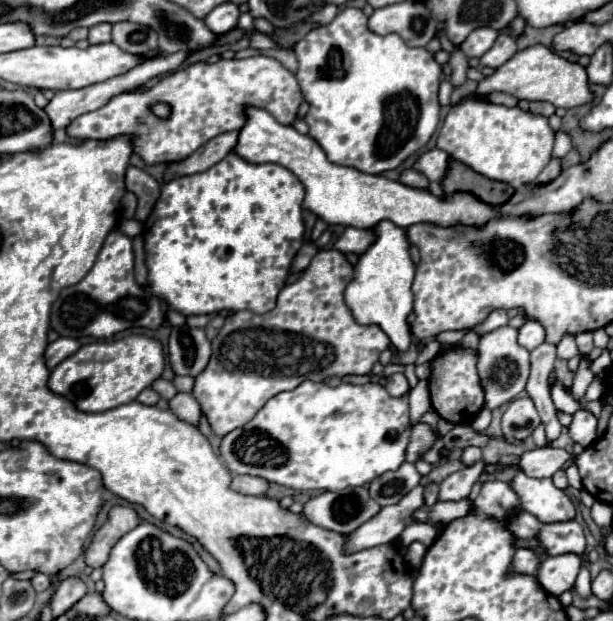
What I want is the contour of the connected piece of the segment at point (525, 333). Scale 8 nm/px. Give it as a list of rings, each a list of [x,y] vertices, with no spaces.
[[[528,320],[522,328],[520,328],[520,336],[518,336],[518,344],[524,346],[526,350],[534,350],[538,348],[542,342],[546,340],[546,330],[540,322],[536,320]]]

